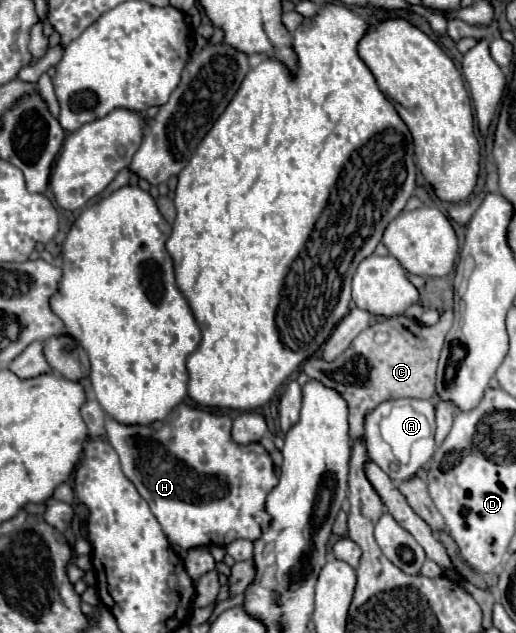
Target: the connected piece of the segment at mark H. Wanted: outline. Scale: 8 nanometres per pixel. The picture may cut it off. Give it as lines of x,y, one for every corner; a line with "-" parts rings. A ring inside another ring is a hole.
182,403
182,405
178,405
178,407
174,407
174,411
166,417
166,419
162,419
162,421
156,421
156,423
152,423
152,425
120,425
118,421
114,421
114,419
106,419
106,435
108,435
108,441
110,441
110,445
114,447
114,451
118,453
118,457
120,457
120,463
122,463
122,471
124,471
124,475
134,483
134,487
138,489
138,493
148,501
148,505
150,505
150,509
152,509
152,513
154,513
154,517
158,519
158,523
162,525
162,531
164,531
164,535
170,539
170,543
174,543
174,545
180,545
182,549
194,549
194,547
200,547
200,545
220,545
220,547
226,547
226,545
230,545
232,541
236,541
236,539
250,539
250,541
254,541
254,539
258,539
258,535
262,533
262,529
260,529
260,525
256,523
256,515
262,515
264,519
266,519
266,515
264,515
264,501
266,501
266,495
278,485
278,477
276,477
276,473
274,473
274,463
272,463
272,459
270,459
270,455
268,455
268,451
260,445
260,443
250,443
250,445
238,445
238,443
234,443
232,441
232,437
230,437
230,429
232,429
232,419
228,417
228,415
222,415
222,413
214,413
214,411
210,411
210,409
200,409
200,407
194,407
194,405
186,405
186,403

